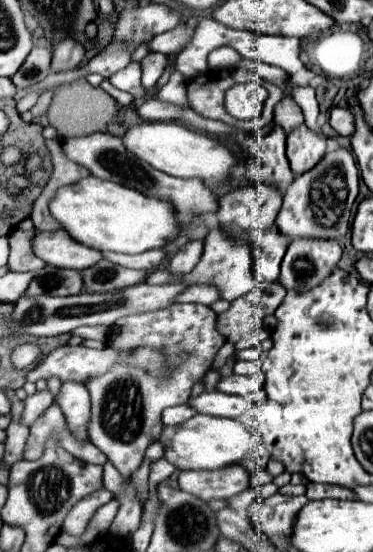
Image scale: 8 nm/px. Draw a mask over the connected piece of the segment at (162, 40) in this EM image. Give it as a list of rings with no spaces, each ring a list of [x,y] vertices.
[[[180,25],[172,31],[160,33],[148,43],[148,51],[150,53],[164,53],[164,55],[168,55],[172,51],[182,51],[182,47],[188,45],[192,33],[194,33],[194,29],[188,29],[186,25]]]

